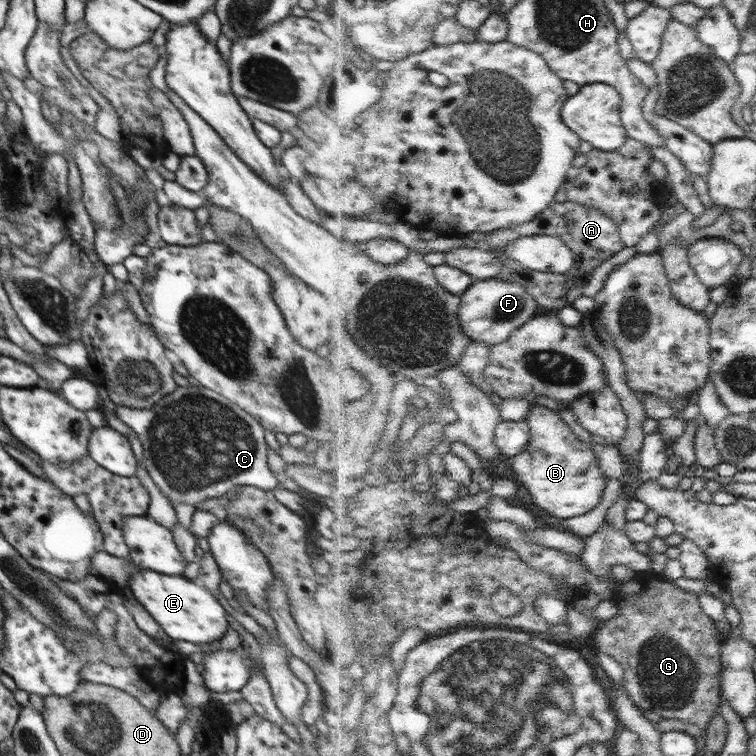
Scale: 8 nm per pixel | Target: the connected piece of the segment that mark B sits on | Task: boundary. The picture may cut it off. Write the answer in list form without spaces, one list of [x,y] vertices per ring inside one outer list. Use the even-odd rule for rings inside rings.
[[[535,404],[528,414],[528,422],[532,427],[532,440],[522,454],[513,458],[513,467],[519,482],[529,491],[534,502],[544,511],[563,520],[573,516],[582,516],[598,509],[603,502],[610,480],[601,468],[594,446],[580,440],[576,432],[564,422],[559,412],[546,406]]]

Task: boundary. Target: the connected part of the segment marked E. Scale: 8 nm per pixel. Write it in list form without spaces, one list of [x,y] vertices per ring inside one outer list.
[[[141,569],[127,584],[134,598],[150,612],[150,616],[154,616],[154,620],[164,628],[170,640],[186,641],[197,645],[210,644],[214,640],[220,640],[230,627],[226,610],[200,580],[190,580],[184,576],[168,576]]]

